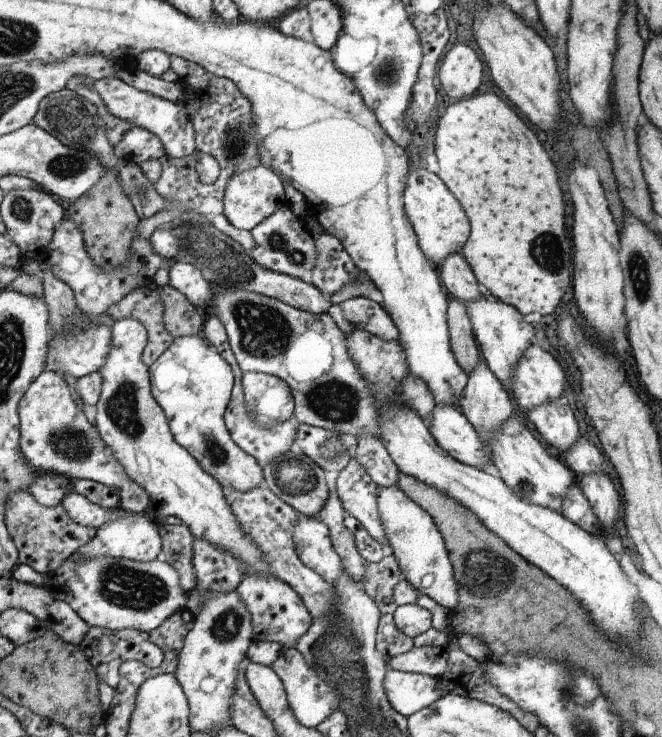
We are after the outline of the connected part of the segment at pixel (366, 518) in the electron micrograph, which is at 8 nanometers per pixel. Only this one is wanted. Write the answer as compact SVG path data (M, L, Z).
M353 457L338 475L335 490L344 510L355 516L366 530L390 550L377 507L377 484Z

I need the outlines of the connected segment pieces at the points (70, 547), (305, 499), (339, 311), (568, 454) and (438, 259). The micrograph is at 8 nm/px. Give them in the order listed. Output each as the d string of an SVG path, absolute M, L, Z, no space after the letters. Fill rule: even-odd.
M29 490L12 491L7 496L4 522L18 549L19 563L41 574L58 570L80 547L90 543L98 534L97 528L77 523L61 504L53 507L40 504Z
M296 449L288 451L270 464L263 467L263 478L270 489L281 501L295 508L302 517L320 520L320 514L329 499L329 486L326 472L316 465L311 457Z
M352 297L337 305L331 304L327 313L344 335L362 329L387 341L399 338L398 327L384 306L368 297Z
M578 437L576 442L565 451L562 451L560 458L567 464L576 474L582 476L586 473L610 473L608 462L604 461L604 457L594 444L590 444L584 437Z
M413 167L404 200L424 253L440 266L448 255L460 252L471 236L471 223L463 205L441 177L426 169Z

